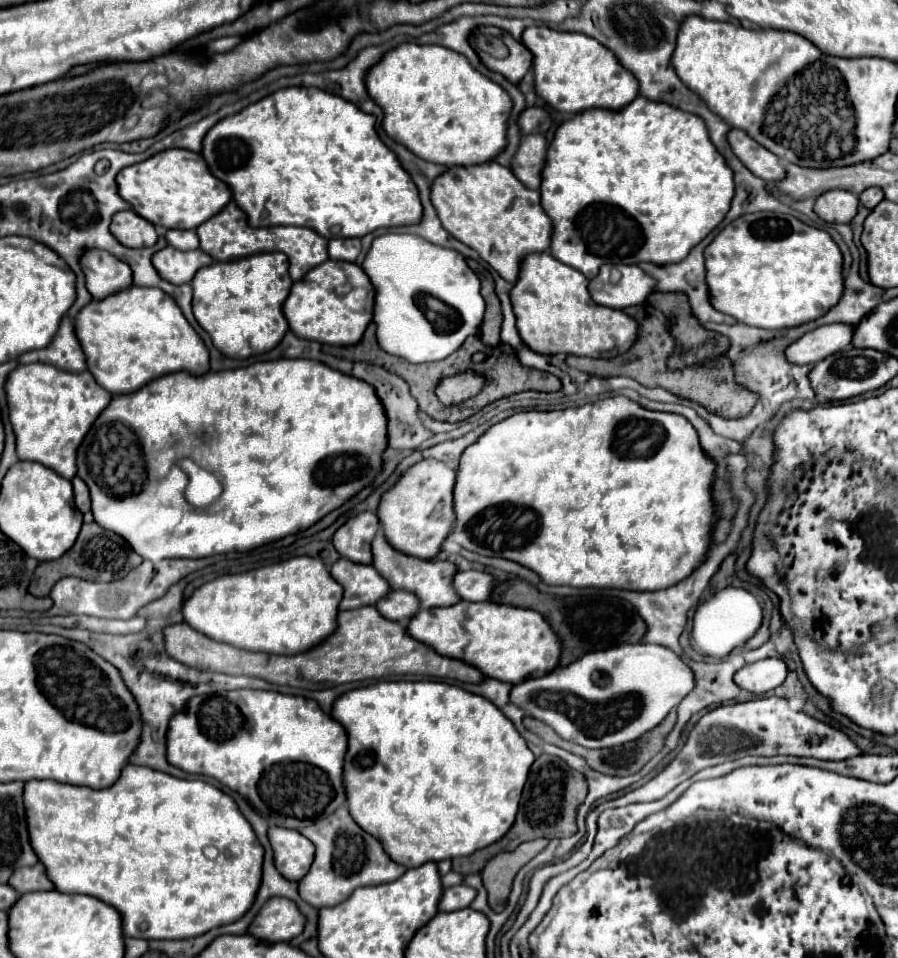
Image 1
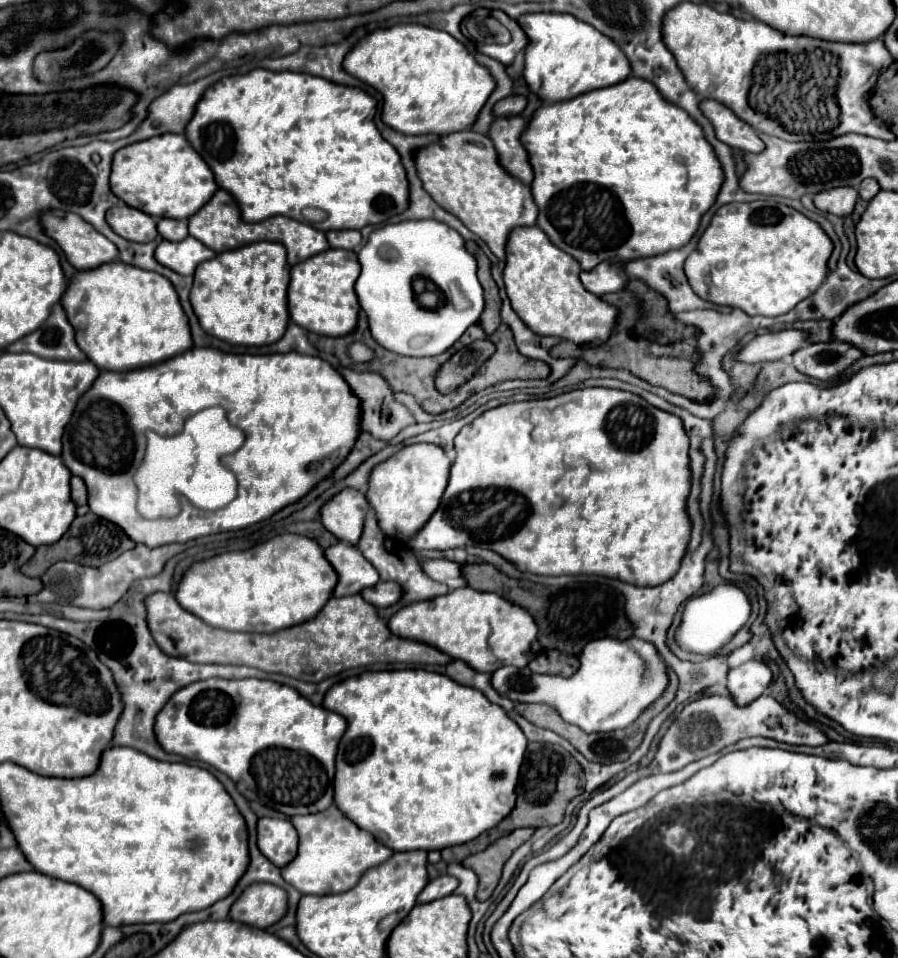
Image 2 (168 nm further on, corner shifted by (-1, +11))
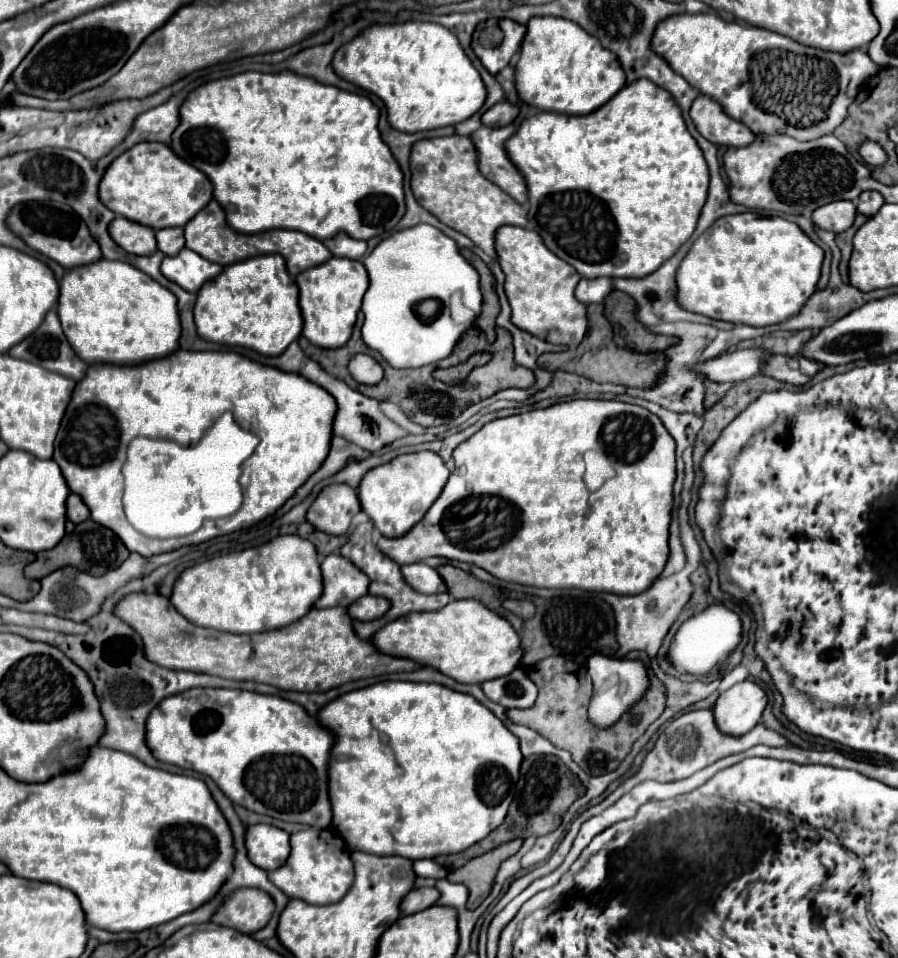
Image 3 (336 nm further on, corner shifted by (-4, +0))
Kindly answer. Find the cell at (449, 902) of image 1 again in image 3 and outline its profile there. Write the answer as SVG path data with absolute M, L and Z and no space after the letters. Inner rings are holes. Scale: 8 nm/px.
M415 888L401 902L401 914L415 914L437 904L437 888Z

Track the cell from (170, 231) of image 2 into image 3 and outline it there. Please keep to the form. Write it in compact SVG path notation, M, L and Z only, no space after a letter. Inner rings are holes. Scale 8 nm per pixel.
M163 228L155 232L157 246L163 254L175 256L185 248L185 238L183 238L183 228Z

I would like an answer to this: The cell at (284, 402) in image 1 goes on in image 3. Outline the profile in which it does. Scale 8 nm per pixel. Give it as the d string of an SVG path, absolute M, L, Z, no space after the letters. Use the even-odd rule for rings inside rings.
M177 350L175 354L145 362L139 366L109 366L109 364L93 364L85 378L77 384L71 408L67 408L65 418L61 422L57 440L55 440L55 462L59 464L67 486L71 492L79 494L83 502L91 510L91 520L113 530L123 544L141 556L155 556L161 552L177 550L179 546L199 544L211 540L219 534L231 534L243 528L251 528L253 524L265 520L267 516L275 514L287 500L321 468L321 460L325 460L329 452L329 440L333 438L333 414L337 414L337 402L325 388L317 388L311 380L297 376L295 372L283 372L265 364L257 364L245 358L237 358L235 352L191 352L191 350ZM215 410L231 410L237 424L249 432L253 432L261 442L257 452L249 460L245 460L241 468L241 486L243 486L243 506L229 518L219 522L205 522L197 532L185 538L167 538L157 540L143 536L137 532L129 520L125 518L123 510L123 474L121 468L125 464L129 442L137 436L157 438L157 440L173 440L181 446L197 444L197 430L205 430L205 424L215 420Z

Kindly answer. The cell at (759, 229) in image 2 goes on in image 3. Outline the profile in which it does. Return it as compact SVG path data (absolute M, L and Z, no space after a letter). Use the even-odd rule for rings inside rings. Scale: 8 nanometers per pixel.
M753 212L723 216L691 246L677 270L679 304L691 312L755 328L789 320L817 290L823 250L795 224Z

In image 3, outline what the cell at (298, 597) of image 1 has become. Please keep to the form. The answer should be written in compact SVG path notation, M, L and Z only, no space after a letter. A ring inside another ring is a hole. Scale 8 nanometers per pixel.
M279 536L271 542L249 548L243 552L227 554L215 560L207 560L193 568L187 568L179 580L175 582L171 602L191 624L201 628L221 630L229 634L253 634L265 632L269 628L285 628L285 624L293 624L293 620L301 620L309 608L321 598L323 592L323 576L319 570L319 554L315 546L301 536Z

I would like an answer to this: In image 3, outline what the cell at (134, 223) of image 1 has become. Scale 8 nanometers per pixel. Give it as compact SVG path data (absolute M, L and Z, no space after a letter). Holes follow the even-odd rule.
M117 216L109 224L109 234L111 238L129 254L139 254L139 256L149 256L157 252L157 240L155 240L155 230L143 224L137 224L133 220L127 220L123 216Z

